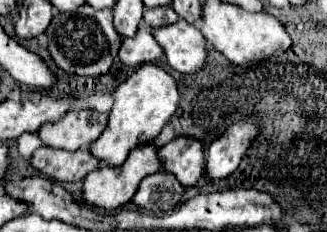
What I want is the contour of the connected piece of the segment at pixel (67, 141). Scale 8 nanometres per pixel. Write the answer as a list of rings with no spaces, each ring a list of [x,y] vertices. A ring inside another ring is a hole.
[[[89,110],[67,112],[61,120],[41,126],[37,132],[39,140],[49,148],[63,148],[63,150],[87,148],[103,132],[107,114],[99,114],[95,124],[91,124],[91,118],[93,114]]]

